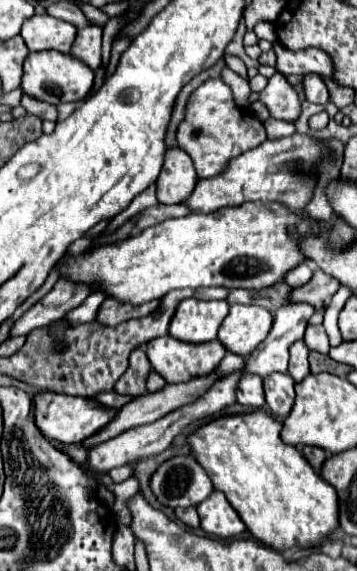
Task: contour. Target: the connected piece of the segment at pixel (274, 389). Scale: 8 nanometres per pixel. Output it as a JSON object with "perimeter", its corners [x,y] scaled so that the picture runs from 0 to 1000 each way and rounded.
{"perimeter":[[[754,655],[748,662],[737,662],[737,676],[742,676],[742,697],[748,697],[748,711],[759,718],[759,725],[770,729],[804,729],[821,715],[821,676],[826,665],[810,655]]]}

